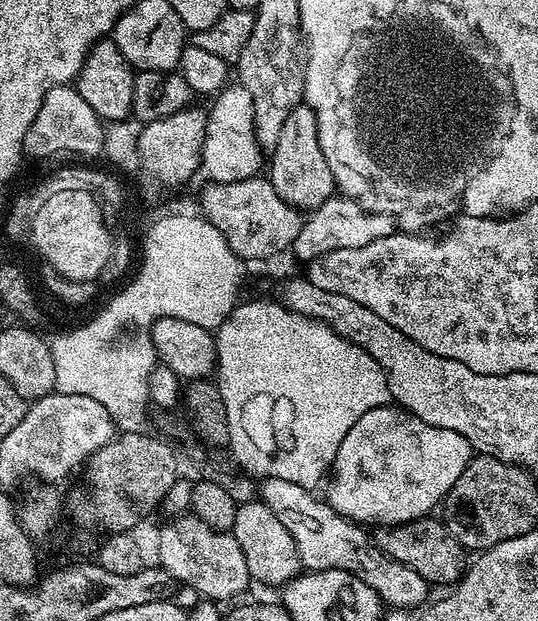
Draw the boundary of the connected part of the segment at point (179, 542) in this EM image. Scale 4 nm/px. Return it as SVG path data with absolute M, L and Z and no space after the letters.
M184 514L169 520L157 532L157 556L160 567L164 568L178 585L186 584L198 592L198 597L222 602L237 596L248 584L251 577L243 550L229 532L216 532L198 516Z

